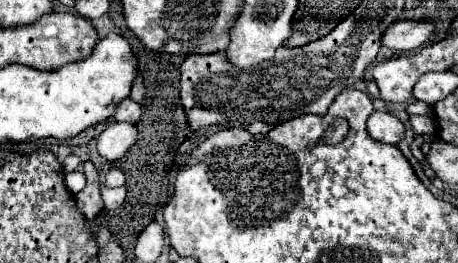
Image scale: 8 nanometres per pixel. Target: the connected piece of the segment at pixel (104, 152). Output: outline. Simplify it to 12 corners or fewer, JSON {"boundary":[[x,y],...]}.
{"boundary":[[110,120],[98,154],[118,160],[136,142],[136,126]]}

